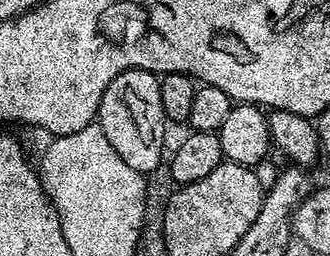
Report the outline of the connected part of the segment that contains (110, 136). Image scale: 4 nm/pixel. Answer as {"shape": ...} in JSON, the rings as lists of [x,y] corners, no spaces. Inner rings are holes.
{"shape":[[[130,68],[119,72],[99,99],[97,123],[104,131],[105,138],[133,170],[144,176],[158,168],[163,152],[167,119],[161,104],[159,81],[156,73]]]}

